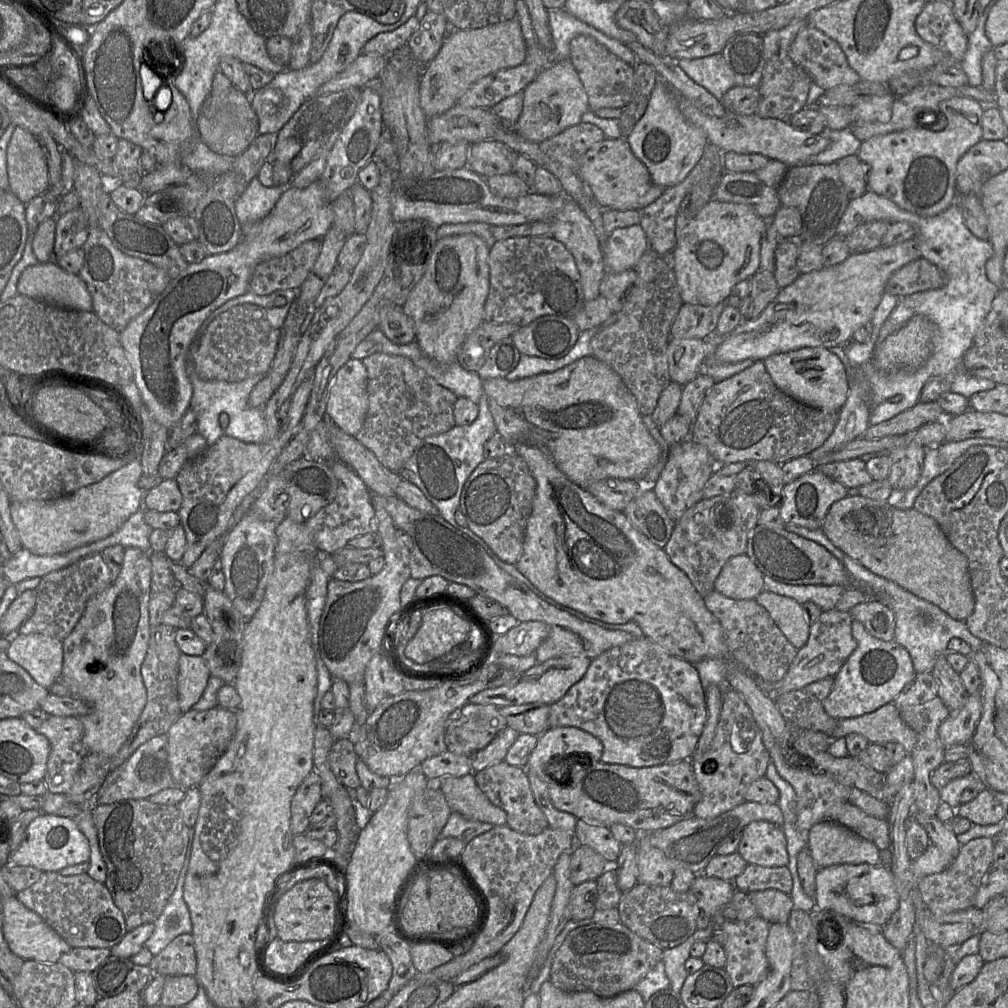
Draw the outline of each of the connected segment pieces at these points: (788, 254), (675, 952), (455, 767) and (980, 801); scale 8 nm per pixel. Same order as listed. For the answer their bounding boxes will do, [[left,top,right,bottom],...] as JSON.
[[774,239,801,289],[662,921,720,993],[420,751,473,781],[957,788,1004,825]]

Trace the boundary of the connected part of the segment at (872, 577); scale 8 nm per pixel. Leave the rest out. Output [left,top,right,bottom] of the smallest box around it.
[842,554,984,673]

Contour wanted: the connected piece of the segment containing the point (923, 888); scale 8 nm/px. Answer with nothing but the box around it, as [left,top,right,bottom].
[918,837,995,914]

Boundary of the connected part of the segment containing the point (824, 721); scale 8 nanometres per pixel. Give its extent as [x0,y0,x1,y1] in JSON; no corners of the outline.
[773,677,839,735]

